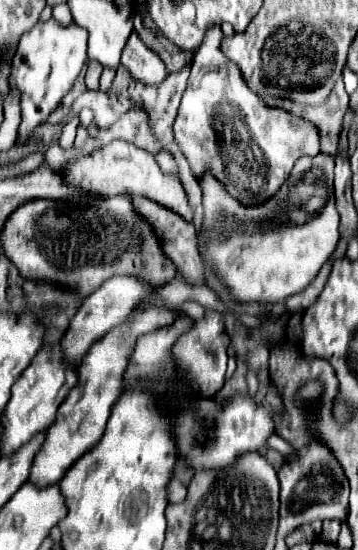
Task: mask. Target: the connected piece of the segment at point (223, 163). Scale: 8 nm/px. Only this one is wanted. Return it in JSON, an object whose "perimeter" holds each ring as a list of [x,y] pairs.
{"perimeter":[[[220,26],[211,27],[204,37],[203,45],[197,49],[191,67],[191,77],[179,107],[179,115],[173,123],[173,135],[175,143],[185,153],[193,175],[199,175],[201,171],[205,171],[205,167],[211,167],[215,177],[219,177],[219,181],[227,185],[227,191],[235,199],[239,199],[245,205],[257,205],[277,193],[281,183],[289,177],[293,163],[301,155],[319,153],[321,137],[319,129],[311,121],[301,119],[285,109],[269,107],[261,95],[255,95],[247,87],[247,81],[243,79],[239,67],[235,67],[235,63],[231,63],[221,51],[220,44],[223,38]]]}

